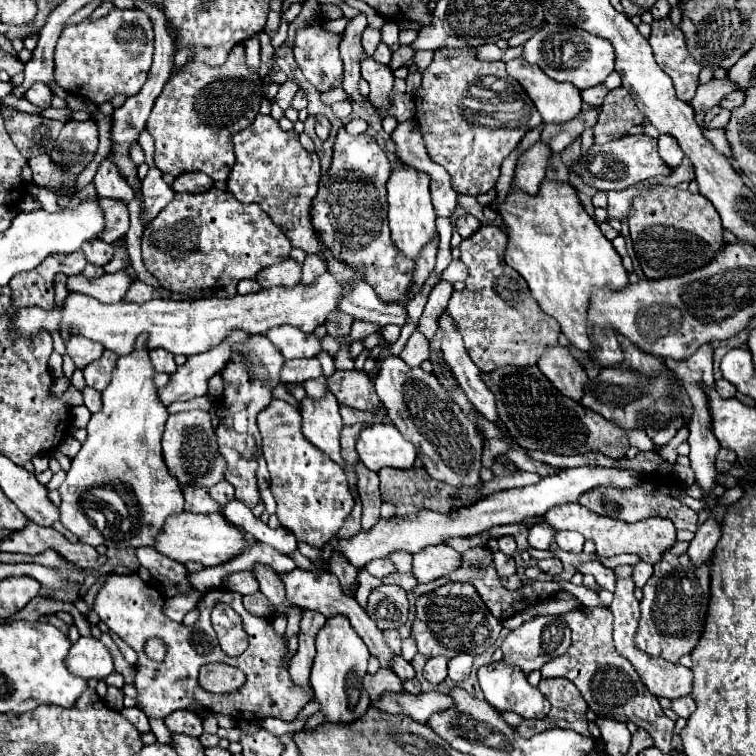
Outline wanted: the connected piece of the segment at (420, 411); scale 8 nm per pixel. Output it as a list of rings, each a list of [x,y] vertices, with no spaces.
[[[383,337],[377,347],[381,353],[377,357],[379,373],[375,377],[375,389],[391,423],[415,445],[417,457],[423,459],[423,467],[431,477],[451,485],[475,485],[479,481],[483,443],[477,437],[473,423],[451,401],[433,373],[425,373],[421,367],[409,367],[403,363],[389,351],[391,343]]]

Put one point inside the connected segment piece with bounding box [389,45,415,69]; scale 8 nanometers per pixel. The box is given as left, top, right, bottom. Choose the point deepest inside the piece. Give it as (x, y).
(405, 53)

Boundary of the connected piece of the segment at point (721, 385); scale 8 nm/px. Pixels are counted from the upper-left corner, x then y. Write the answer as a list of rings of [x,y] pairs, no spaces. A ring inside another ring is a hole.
[[[719,379],[719,381],[715,383],[715,389],[717,389],[717,393],[719,393],[721,397],[725,397],[725,399],[737,395],[737,389],[735,389],[727,379]]]

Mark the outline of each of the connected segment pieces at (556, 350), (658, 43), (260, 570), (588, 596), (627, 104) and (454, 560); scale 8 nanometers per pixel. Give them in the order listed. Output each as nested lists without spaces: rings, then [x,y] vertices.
[[[563,345],[545,347],[539,359],[541,373],[567,397],[579,401],[583,395],[583,385],[587,383],[587,373],[581,363]]]
[[[671,19],[654,20],[648,41],[657,65],[663,71],[667,71],[667,75],[671,75],[677,97],[689,103],[698,87],[701,65],[695,62],[695,59],[691,59],[683,31],[675,27]]]
[[[255,565],[253,571],[255,571],[255,577],[257,577],[259,585],[261,585],[261,593],[269,599],[269,603],[275,609],[285,605],[287,603],[287,595],[283,591],[283,583],[275,577],[275,573],[267,571],[267,567],[261,567],[261,565]]]
[[[557,579],[557,583],[565,589],[565,591],[569,591],[569,593],[573,593],[579,601],[581,601],[581,605],[585,605],[585,607],[601,607],[601,603],[599,603],[599,597],[597,597],[597,593],[595,591],[591,591],[591,589],[587,589],[587,587],[577,587],[577,585],[573,585],[571,581],[563,581],[563,579]]]
[[[613,89],[607,93],[605,103],[595,125],[595,143],[603,145],[629,133],[633,125],[643,125],[645,115],[637,109],[627,89]]]
[[[449,545],[425,547],[413,555],[413,575],[417,583],[429,583],[437,577],[447,577],[455,567],[459,567],[461,557]]]

